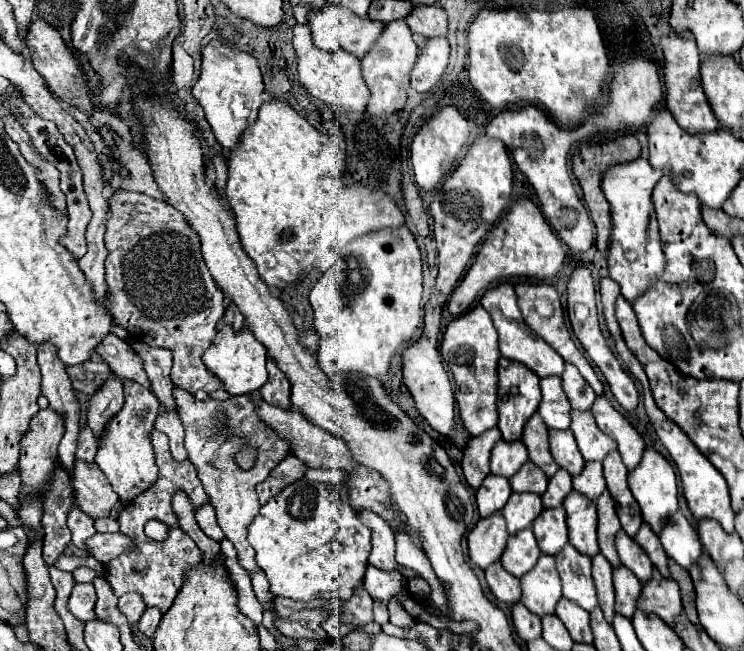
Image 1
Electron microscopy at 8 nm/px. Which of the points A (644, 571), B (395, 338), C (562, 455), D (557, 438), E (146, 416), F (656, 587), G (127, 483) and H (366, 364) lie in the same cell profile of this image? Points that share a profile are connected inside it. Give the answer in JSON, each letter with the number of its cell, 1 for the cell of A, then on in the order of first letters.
{"A":1,"B":2,"C":3,"D":3,"E":4,"F":5,"G":4,"H":2}

